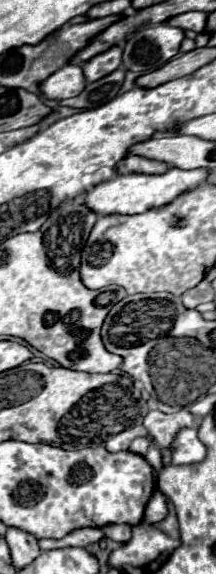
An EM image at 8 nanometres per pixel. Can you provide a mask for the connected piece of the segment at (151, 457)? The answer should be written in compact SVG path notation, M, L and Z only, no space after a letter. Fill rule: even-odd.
M150 443L150 449L148 449L148 453L146 453L146 461L152 465L154 477L158 477L160 469L162 469L162 457L160 457L160 449L158 449L156 443Z

